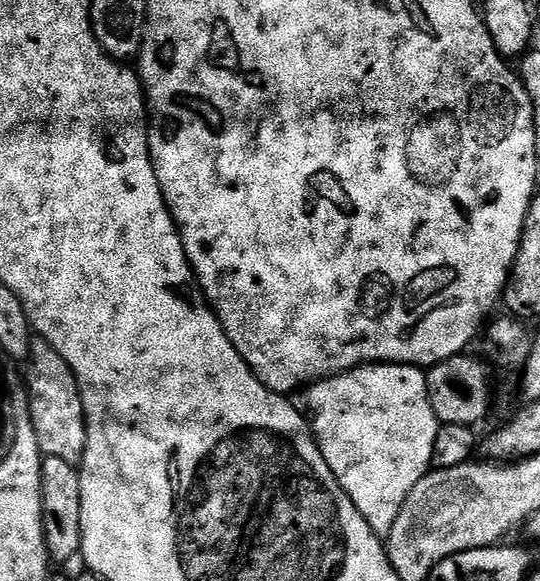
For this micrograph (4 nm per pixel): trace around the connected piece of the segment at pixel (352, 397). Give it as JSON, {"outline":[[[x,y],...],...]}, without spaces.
{"outline":[[[371,363],[342,375],[332,375],[330,379],[321,379],[303,391],[303,411],[317,447],[323,453],[323,461],[327,461],[331,473],[335,473],[335,481],[339,481],[343,493],[351,497],[355,509],[363,513],[367,525],[382,537],[391,533],[407,497],[433,467],[439,424],[435,409],[431,409],[425,377],[422,368],[412,367],[410,363]]]}

